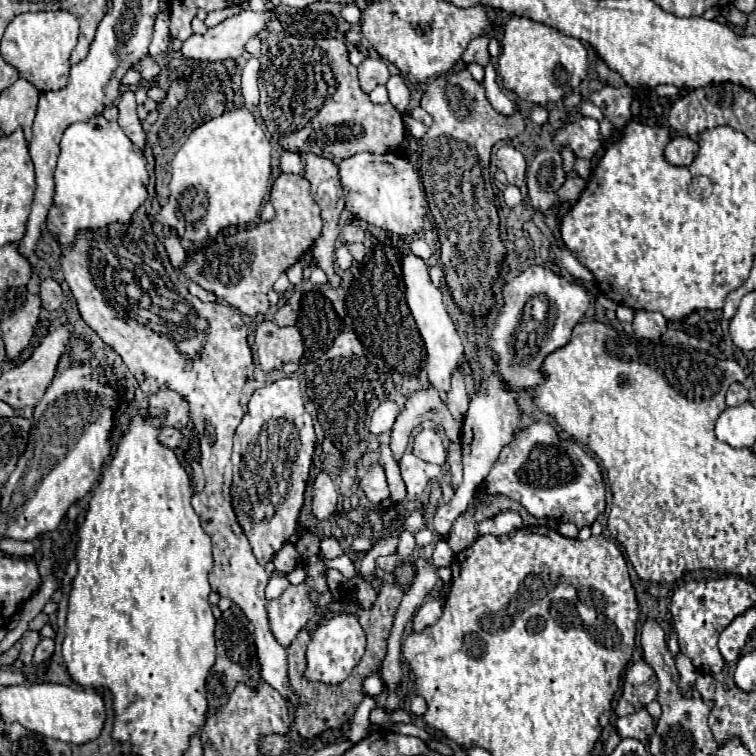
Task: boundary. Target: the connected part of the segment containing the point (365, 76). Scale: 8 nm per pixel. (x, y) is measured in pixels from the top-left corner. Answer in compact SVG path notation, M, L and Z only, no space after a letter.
M367 57L359 67L359 81L365 93L371 93L377 85L385 85L389 79L389 69L379 57Z

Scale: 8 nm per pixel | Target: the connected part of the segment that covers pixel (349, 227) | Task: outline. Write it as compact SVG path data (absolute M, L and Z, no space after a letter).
M347 221L345 225L343 225L343 241L347 241L347 243L353 243L353 241L363 241L363 229L361 227L357 227L353 221Z

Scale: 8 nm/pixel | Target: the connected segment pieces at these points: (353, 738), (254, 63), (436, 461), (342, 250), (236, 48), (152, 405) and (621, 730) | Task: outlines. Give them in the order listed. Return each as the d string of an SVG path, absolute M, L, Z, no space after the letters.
M365 695L363 701L361 701L361 705L357 707L357 711L355 711L351 723L349 723L347 739L349 739L351 743L359 743L361 739L367 737L367 733L369 733L369 711L371 711L373 707L375 707L373 697Z
M251 57L243 69L243 83L241 83L241 93L245 97L245 103L259 103L259 91L257 91L257 73L259 73L261 61L257 57Z
M419 431L413 441L413 455L427 463L443 467L447 459L447 451L443 447L441 435L435 431Z
M342 245L339 247L336 251L336 262L339 264L340 268L348 269L352 265L353 257L351 253L349 253L349 250L345 247L345 245Z
M247 9L237 17L229 17L221 21L217 27L211 27L205 35L191 35L183 43L181 53L187 59L199 61L237 59L245 51L247 39L265 29L265 23L273 17L277 17L277 13L253 13Z
M163 387L157 395L149 395L149 417L161 417L161 427L167 425L181 431L189 421L187 403L177 393Z
M645 709L633 713L633 715L627 715L627 717L621 717L617 719L615 723L615 729L619 733L621 739L627 739L627 737L633 737L633 739L639 739L639 741L647 741L653 731L655 731L655 721L649 717L649 713Z

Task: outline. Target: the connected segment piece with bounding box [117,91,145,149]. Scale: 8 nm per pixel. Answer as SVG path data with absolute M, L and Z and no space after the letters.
M131 91L123 93L119 103L119 119L117 123L121 125L121 129L127 133L127 137L139 147L143 149L145 147L145 131L141 127L141 121L137 117L137 105L135 105L135 95Z

